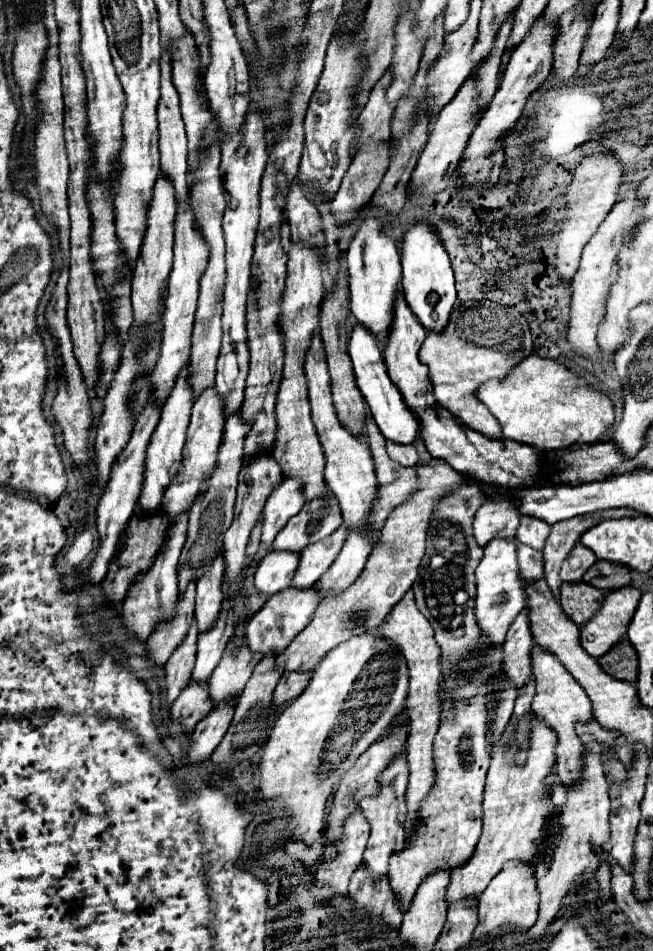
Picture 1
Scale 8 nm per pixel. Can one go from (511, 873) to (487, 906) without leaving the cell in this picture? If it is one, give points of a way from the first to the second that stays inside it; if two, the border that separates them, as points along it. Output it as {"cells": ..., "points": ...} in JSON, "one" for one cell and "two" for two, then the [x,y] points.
{"cells":"one","points":[[499,891]]}

